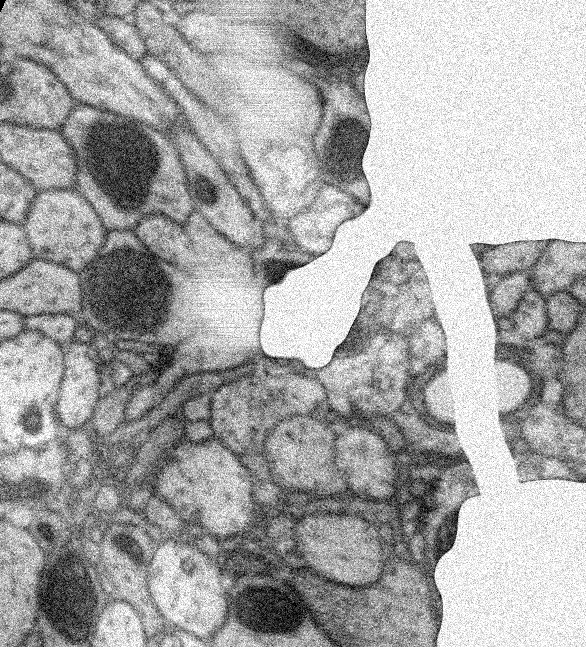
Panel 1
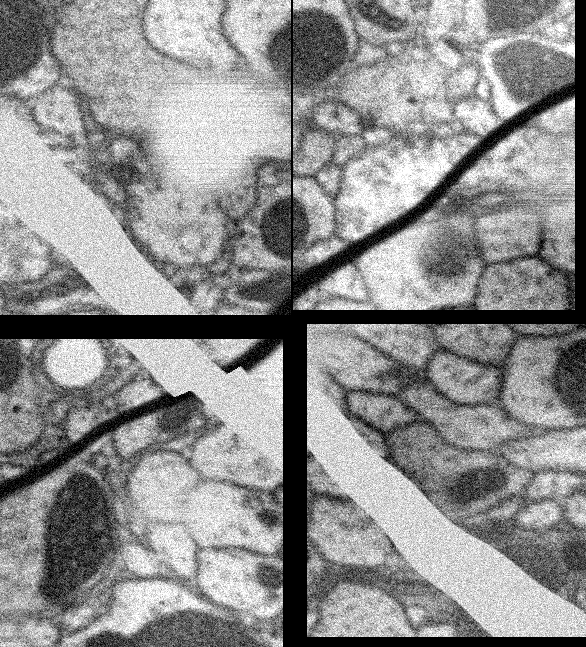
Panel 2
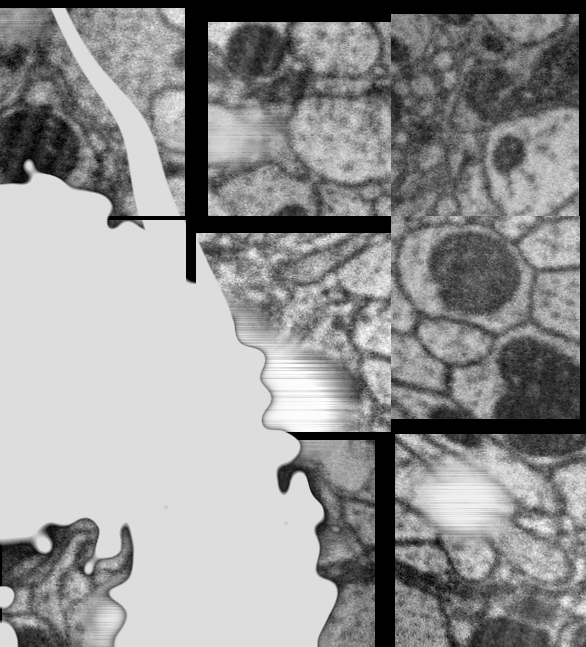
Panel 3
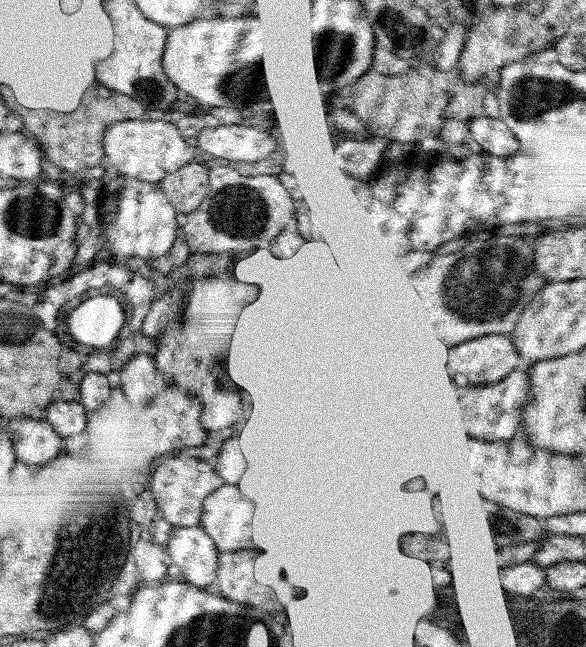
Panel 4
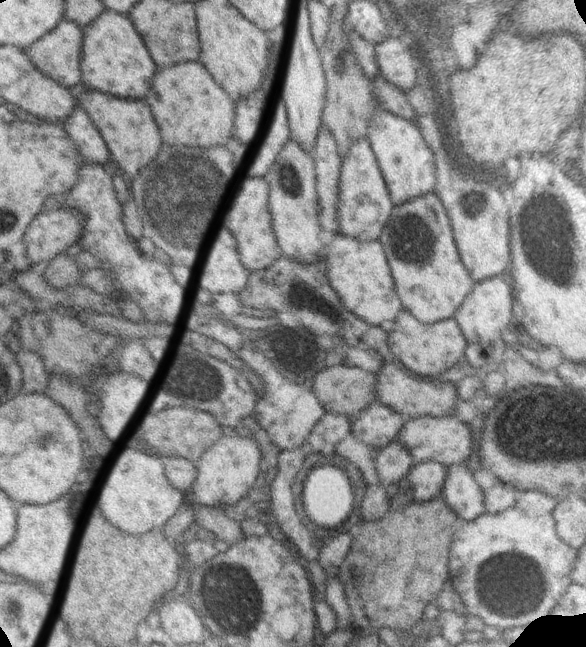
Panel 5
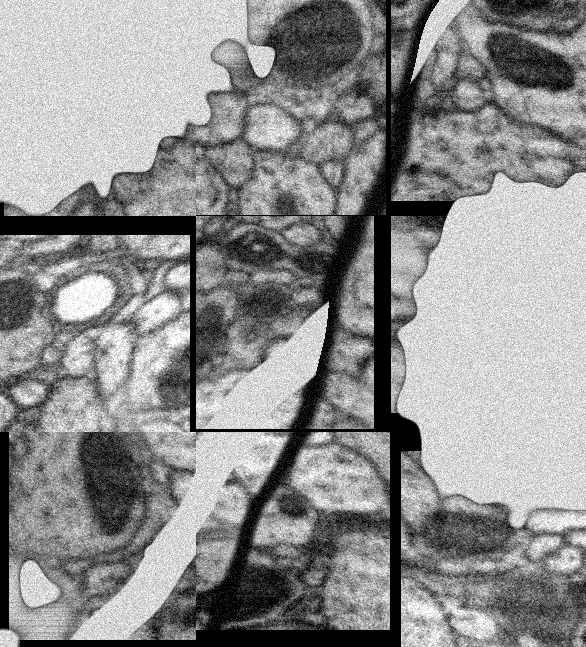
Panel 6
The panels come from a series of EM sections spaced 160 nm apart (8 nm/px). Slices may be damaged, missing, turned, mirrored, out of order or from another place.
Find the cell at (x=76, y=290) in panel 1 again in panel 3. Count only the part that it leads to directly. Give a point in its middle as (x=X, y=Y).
(x=571, y=243)

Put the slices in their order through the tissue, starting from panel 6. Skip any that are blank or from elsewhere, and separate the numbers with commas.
6, 2, 4, 5, 1, 3

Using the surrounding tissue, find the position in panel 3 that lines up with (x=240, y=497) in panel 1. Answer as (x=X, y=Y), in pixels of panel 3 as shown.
(x=305, y=143)

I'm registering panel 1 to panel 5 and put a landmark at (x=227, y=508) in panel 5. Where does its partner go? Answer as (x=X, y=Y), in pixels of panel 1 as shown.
(x=405, y=491)

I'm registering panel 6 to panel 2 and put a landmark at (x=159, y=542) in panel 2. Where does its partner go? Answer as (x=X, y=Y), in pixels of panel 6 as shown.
(x=224, y=501)

